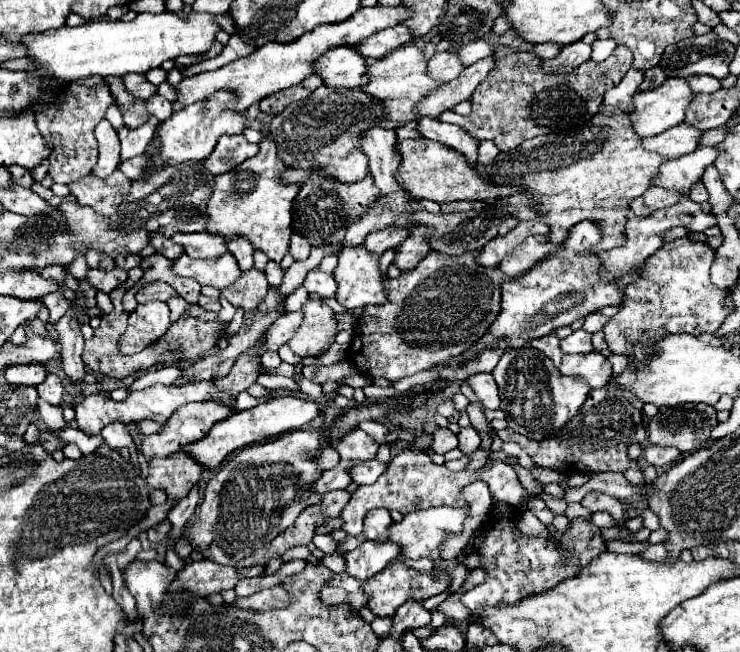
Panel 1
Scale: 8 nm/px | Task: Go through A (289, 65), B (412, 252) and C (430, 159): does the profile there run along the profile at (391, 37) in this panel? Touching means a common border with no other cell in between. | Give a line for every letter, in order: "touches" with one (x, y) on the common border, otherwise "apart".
A: touches (378, 32)
B: apart
C: apart

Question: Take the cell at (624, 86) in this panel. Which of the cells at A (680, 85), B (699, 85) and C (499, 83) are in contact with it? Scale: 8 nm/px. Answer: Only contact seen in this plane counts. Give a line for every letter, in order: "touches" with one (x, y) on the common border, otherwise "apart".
A: touches (631, 101)
B: apart
C: touches (614, 86)

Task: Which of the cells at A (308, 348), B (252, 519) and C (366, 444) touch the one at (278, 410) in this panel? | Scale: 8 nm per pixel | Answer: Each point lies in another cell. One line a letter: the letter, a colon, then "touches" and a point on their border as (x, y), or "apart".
A: apart
B: touches (266, 440)
C: apart

